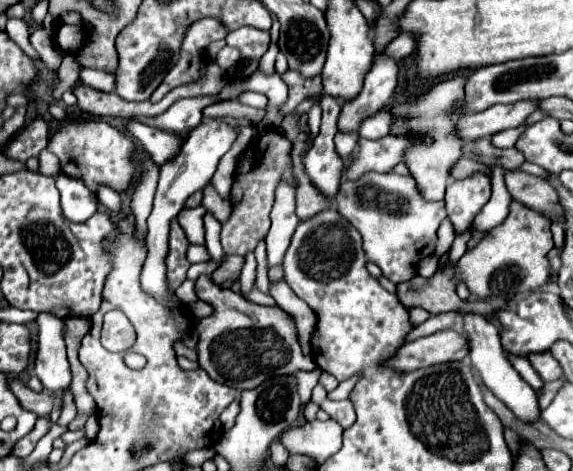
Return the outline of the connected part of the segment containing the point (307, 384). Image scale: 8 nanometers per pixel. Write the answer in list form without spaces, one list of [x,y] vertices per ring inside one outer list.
[[[316,368],[316,370],[312,370],[312,372],[298,372],[298,374],[296,374],[296,378],[298,378],[298,386],[300,386],[300,398],[302,398],[304,404],[310,402],[312,388],[318,384],[320,374],[322,374],[320,368]]]

